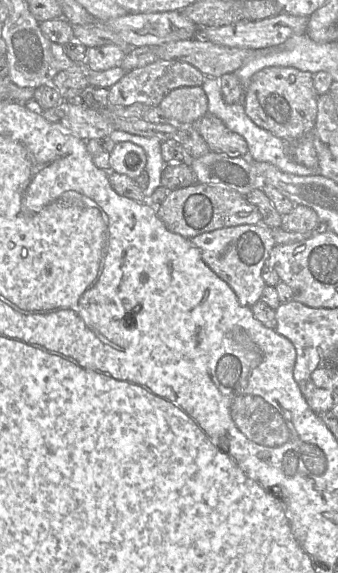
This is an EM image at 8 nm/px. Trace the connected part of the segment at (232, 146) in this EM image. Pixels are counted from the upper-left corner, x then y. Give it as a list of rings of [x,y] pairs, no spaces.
[[[207,113],[196,122],[195,126],[210,151],[226,154],[229,157],[248,157],[245,139],[228,129],[216,116]]]

